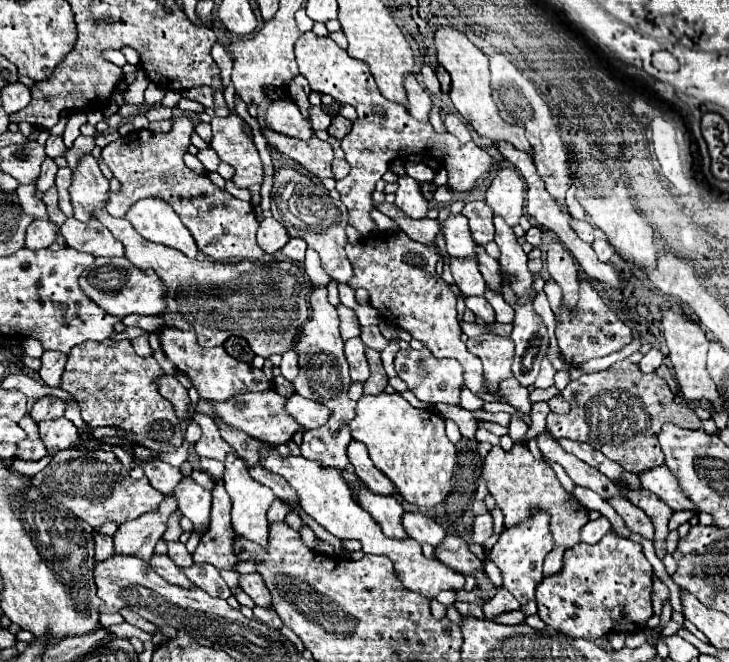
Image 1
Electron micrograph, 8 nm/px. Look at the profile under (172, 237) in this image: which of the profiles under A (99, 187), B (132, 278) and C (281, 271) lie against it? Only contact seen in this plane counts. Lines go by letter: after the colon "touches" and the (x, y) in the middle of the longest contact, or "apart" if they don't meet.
A: apart
B: apart
C: touches (158, 242)

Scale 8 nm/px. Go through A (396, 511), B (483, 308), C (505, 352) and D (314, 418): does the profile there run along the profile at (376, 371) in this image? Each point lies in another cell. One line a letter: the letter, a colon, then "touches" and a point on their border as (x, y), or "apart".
A: apart
B: apart
C: apart
D: apart

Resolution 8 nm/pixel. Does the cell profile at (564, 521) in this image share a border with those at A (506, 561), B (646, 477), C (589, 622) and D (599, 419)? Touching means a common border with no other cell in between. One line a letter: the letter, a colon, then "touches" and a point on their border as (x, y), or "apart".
A: touches (548, 523)
B: apart
C: touches (573, 545)
D: apart

